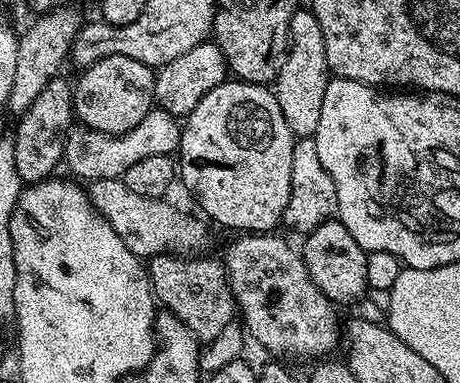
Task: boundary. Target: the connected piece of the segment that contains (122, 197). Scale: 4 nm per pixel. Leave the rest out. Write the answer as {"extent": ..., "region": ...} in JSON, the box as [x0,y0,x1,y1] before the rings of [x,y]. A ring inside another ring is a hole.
{"extent":[86,178,208,260],"region":[[[97,178],[87,187],[86,193],[92,206],[122,236],[122,244],[130,248],[141,260],[151,260],[158,254],[191,255],[200,252],[208,242],[208,230],[192,214],[171,206],[163,198],[143,198],[130,192],[118,178]]]}

